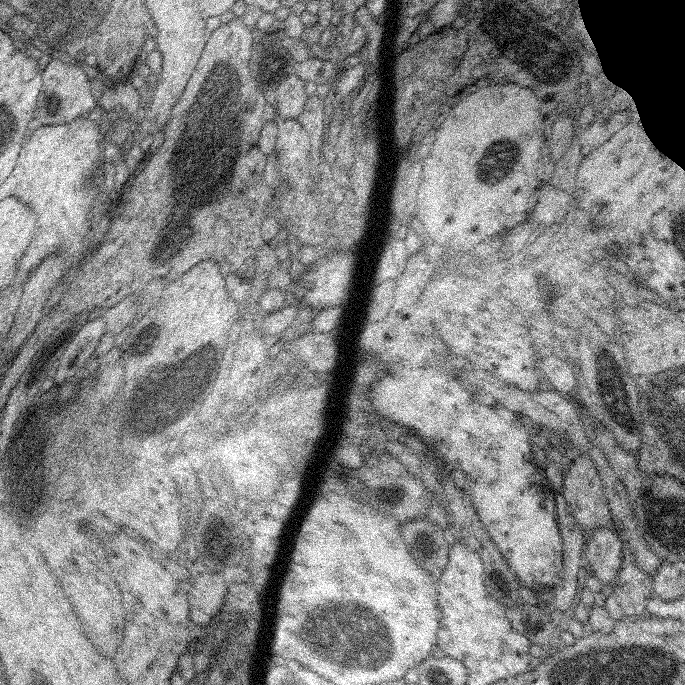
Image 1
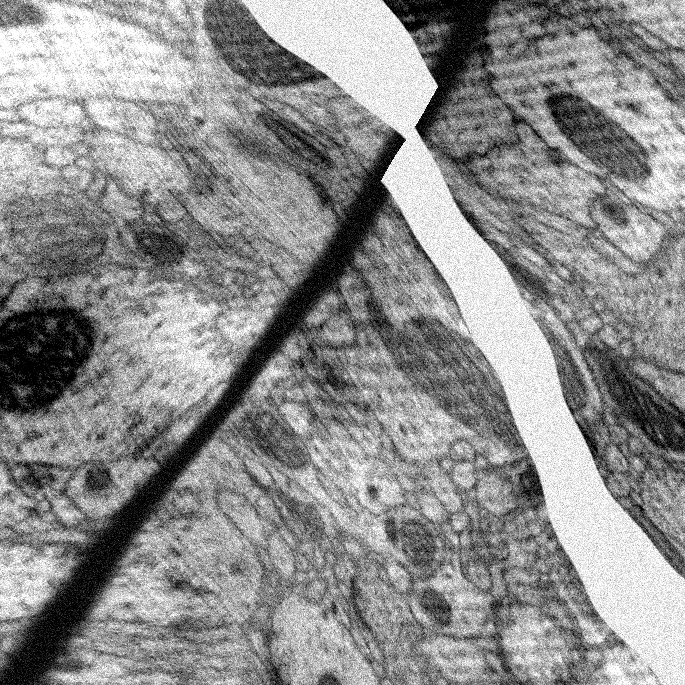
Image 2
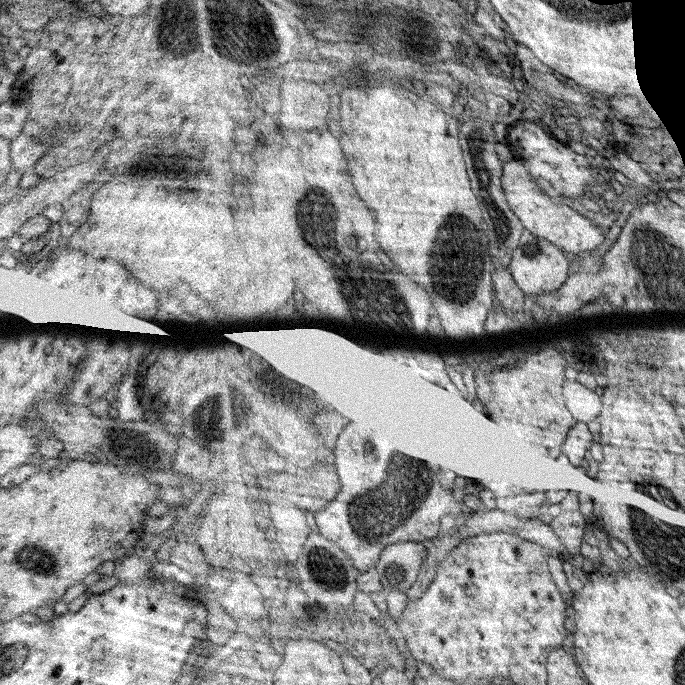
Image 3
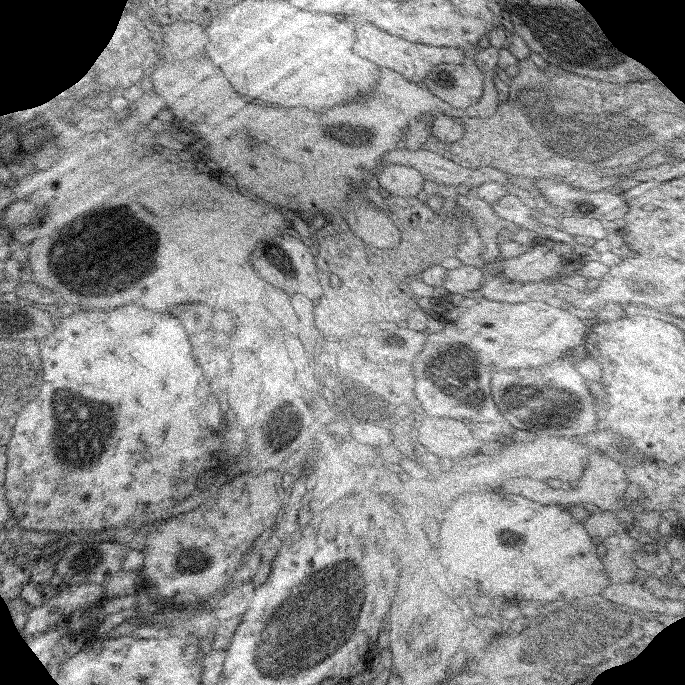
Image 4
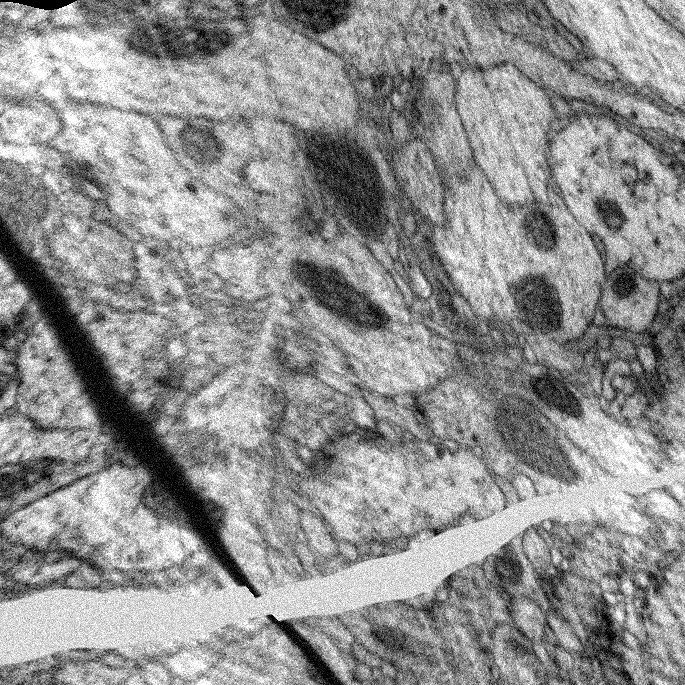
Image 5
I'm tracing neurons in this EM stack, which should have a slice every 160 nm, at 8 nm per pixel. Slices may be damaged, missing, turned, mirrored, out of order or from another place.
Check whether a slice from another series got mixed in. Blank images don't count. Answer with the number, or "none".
none

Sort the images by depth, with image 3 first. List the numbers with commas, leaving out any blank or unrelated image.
3, 4, 2, 1, 5

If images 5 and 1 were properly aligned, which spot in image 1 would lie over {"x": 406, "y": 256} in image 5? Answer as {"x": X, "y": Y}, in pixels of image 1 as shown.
{"x": 67, "y": 352}

